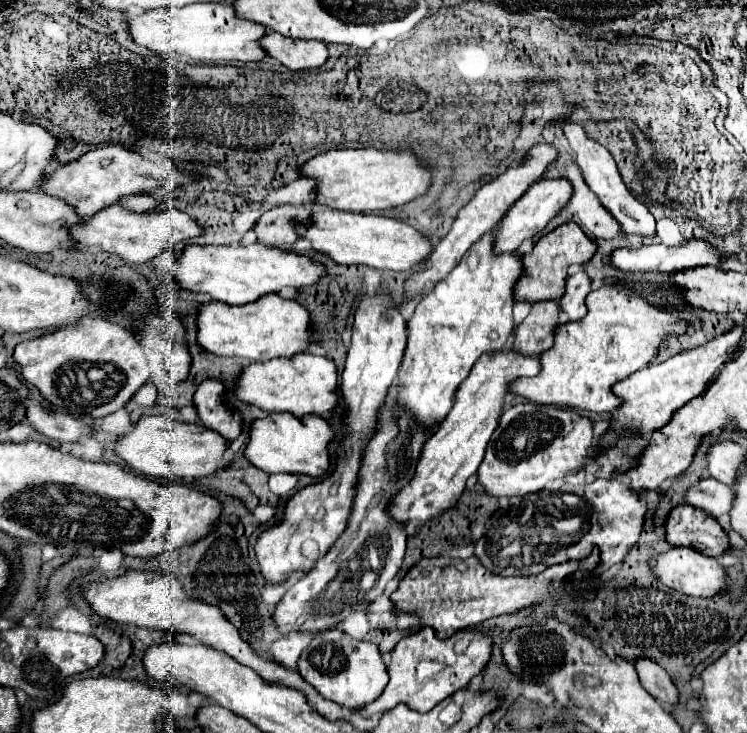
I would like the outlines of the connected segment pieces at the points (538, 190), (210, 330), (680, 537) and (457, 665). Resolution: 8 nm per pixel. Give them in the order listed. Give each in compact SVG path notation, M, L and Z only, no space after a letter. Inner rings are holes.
M559 176L555 180L541 178L539 182L535 182L527 190L527 194L523 194L523 198L519 198L519 202L515 202L515 206L511 206L507 216L499 222L499 226L495 230L495 234L497 234L495 252L499 252L499 254L501 252L515 252L525 238L533 238L537 232L541 232L549 224L549 220L561 212L561 208L571 200L571 196L573 196L573 186L563 176Z
M267 294L259 298L259 302L243 306L229 306L225 302L201 304L197 316L197 340L211 354L263 362L273 358L293 358L295 354L305 352L313 342L313 332L305 306L301 306L297 300Z
M689 504L677 506L669 514L665 530L671 546L689 546L705 556L721 556L731 548L727 532L717 518Z
M423 626L419 632L405 636L395 648L393 648L393 662L389 664L389 684L385 686L383 694L371 702L371 706L367 706L367 710L359 710L363 716L371 716L377 712L387 712L391 708L395 708L397 704L407 704L409 708L427 712L433 706L437 706L439 702L443 702L445 698L449 698L453 692L465 688L471 678L475 678L477 674L481 674L481 670L487 666L487 662L491 660L491 652L493 652L493 640L485 634L479 632L471 632L471 630L459 630L455 632L451 638L437 638L435 630L429 626ZM457 642L467 642L467 648L463 652L455 650ZM421 660L435 660L435 662L443 662L445 670L435 674L433 678L425 680L425 682L417 682L415 678L415 670L417 664Z

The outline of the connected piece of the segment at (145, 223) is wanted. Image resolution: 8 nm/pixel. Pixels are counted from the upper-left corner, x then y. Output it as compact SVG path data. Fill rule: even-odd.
M115 204L95 214L95 218L85 218L81 226L71 228L71 236L81 246L99 246L129 264L145 264L159 254L171 254L177 244L193 244L199 236L203 236L203 228L195 218L175 208L165 212L133 212Z

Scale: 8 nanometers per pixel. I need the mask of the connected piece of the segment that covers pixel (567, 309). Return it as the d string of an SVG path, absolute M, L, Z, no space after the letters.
M579 270L577 274L567 278L565 296L561 298L561 310L569 320L579 320L587 314L585 298L589 292L591 292L591 278L587 276L587 272Z

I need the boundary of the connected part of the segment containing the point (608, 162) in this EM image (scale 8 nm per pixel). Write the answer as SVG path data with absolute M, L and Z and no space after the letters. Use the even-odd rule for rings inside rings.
M563 116L563 118L559 118L559 124L561 124L563 132L565 132L565 138L569 140L573 158L575 158L575 162L577 162L583 178L585 178L585 184L591 188L591 192L597 194L597 198L601 200L601 204L619 220L619 224L623 226L623 230L629 236L633 236L633 234L637 234L637 236L653 236L655 234L655 218L653 218L653 214L649 212L649 208L641 200L637 200L627 190L627 186L623 184L621 174L617 170L617 164L615 164L613 156L609 154L609 150L603 148L599 142L587 138L583 126L577 124L577 122L573 122L571 118Z

